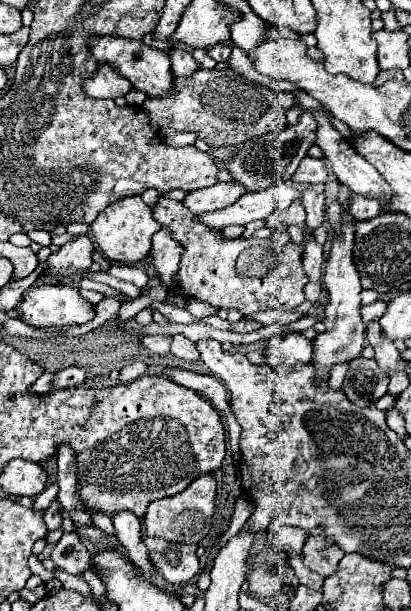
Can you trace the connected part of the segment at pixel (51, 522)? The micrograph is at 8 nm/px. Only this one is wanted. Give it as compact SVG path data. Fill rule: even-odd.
M55 498L51 502L51 506L43 512L43 518L45 518L45 524L47 524L47 530L55 530L61 526L61 504L59 500Z

